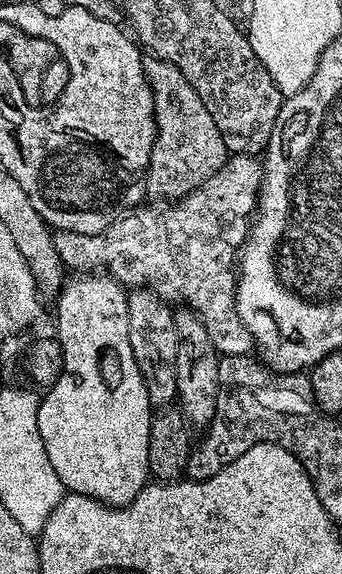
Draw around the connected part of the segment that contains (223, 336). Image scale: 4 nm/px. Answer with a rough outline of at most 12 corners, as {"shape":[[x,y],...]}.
{"shape":[[238,153],[228,189],[141,204],[52,242],[200,316],[226,357],[253,352],[236,306],[238,254],[264,167]]}

